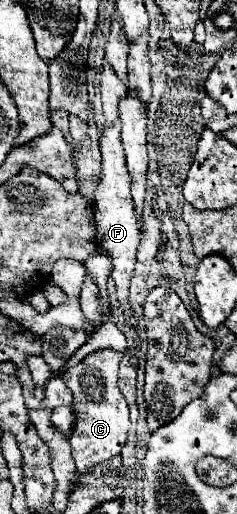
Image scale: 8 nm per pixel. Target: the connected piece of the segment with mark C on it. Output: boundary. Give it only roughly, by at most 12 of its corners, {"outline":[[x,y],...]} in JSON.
{"outline":[[104,348],[64,370],[76,470],[122,452],[137,357]]}

